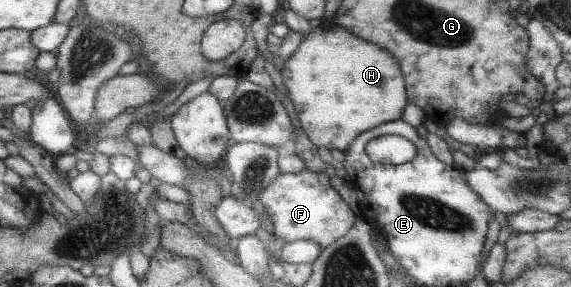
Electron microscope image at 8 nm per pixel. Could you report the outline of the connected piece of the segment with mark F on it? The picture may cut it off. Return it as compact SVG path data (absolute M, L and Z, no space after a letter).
M308 169L300 173L278 174L278 177L259 195L266 212L271 213L271 222L274 224L273 235L285 242L310 239L316 241L322 249L346 236L358 216L350 210L348 203L344 202L329 180L326 172Z

